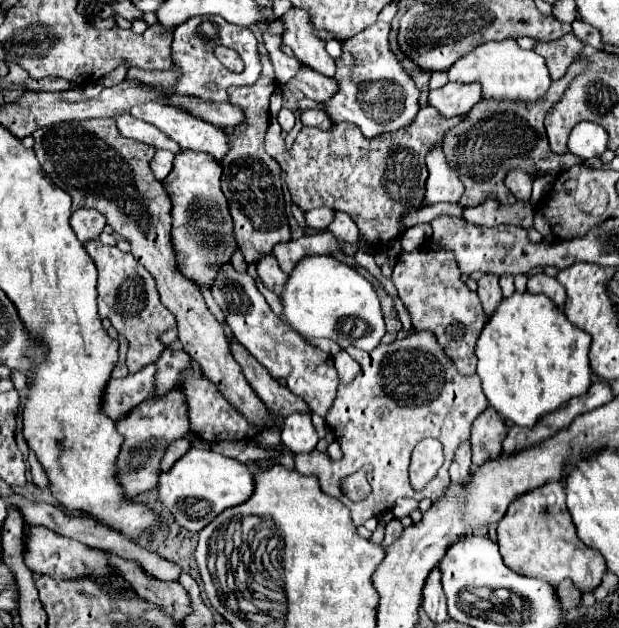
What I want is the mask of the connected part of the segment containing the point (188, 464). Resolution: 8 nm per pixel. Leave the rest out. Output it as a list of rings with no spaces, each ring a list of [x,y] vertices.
[[[190,449],[168,473],[160,475],[160,503],[188,531],[202,531],[222,511],[242,505],[254,493],[254,473],[246,463],[208,449]]]

